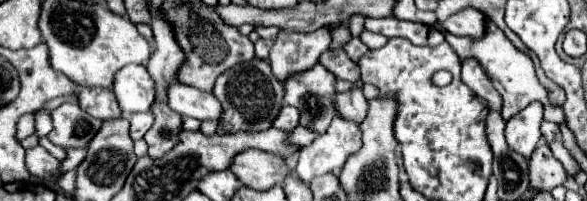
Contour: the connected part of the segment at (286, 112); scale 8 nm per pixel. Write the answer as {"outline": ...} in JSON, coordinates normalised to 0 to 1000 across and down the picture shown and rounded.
{"outline":[[[480,527],[474,587],[467,587],[467,637],[474,647],[497,647],[508,627],[508,547],[497,527]]]}

